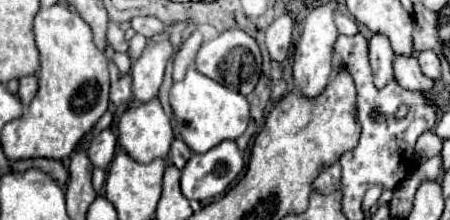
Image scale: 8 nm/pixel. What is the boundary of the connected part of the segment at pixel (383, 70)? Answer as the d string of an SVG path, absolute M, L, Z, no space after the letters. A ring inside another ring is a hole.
M373 35L369 41L369 61L373 69L373 83L383 89L393 79L393 51L383 35Z

